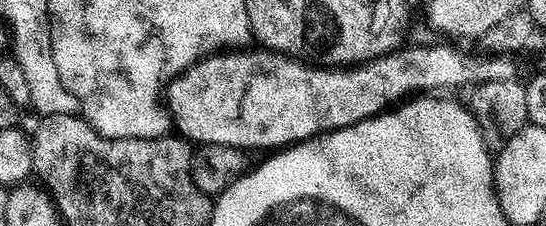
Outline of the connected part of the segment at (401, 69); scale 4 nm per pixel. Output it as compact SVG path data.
M401 47L389 56L380 56L366 64L333 69L291 60L278 52L232 50L205 58L183 75L177 76L166 90L166 102L174 117L175 127L180 127L179 133L189 142L200 146L225 144L245 150L280 150L285 146L299 144L301 140L321 136L324 132L334 132L338 128L369 120L371 116L378 116L391 109L401 98L409 97L408 94L418 88L456 88L459 84L472 86L477 83L479 62L463 56L458 49L432 48L427 52L424 48L408 47Z

